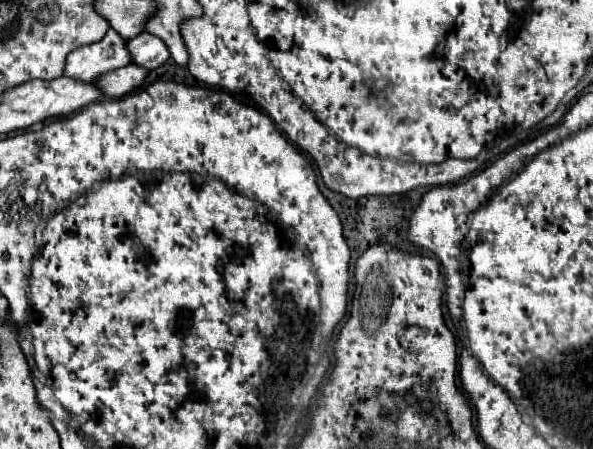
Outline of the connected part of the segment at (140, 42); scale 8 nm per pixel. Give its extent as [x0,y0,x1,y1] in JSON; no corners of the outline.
[127,32,169,70]

